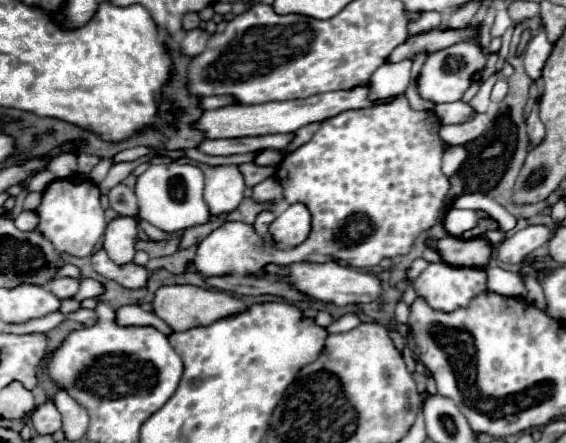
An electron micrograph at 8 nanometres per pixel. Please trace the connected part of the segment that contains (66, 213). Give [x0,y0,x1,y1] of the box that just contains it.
[37,179,105,257]

